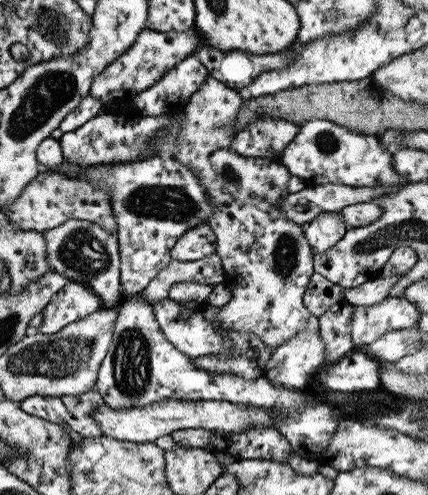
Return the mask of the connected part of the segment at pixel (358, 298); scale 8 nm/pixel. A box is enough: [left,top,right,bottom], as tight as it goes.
[342,274,401,306]

